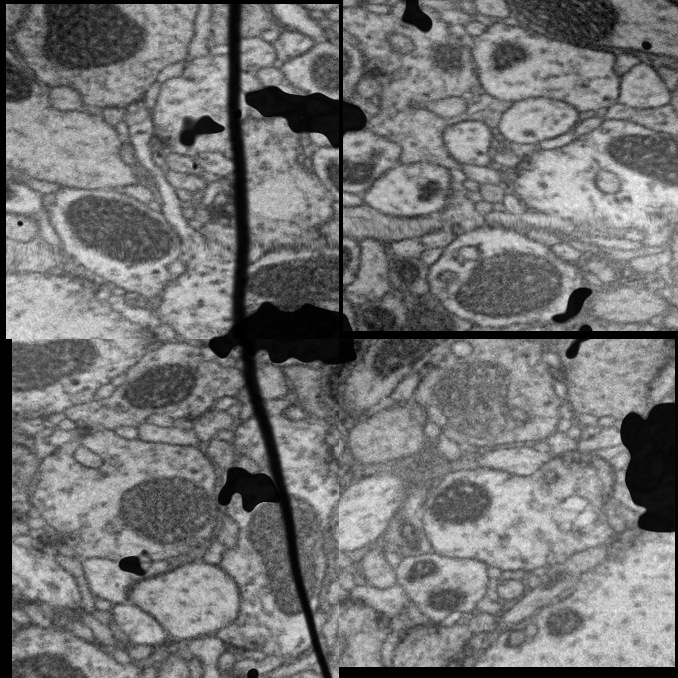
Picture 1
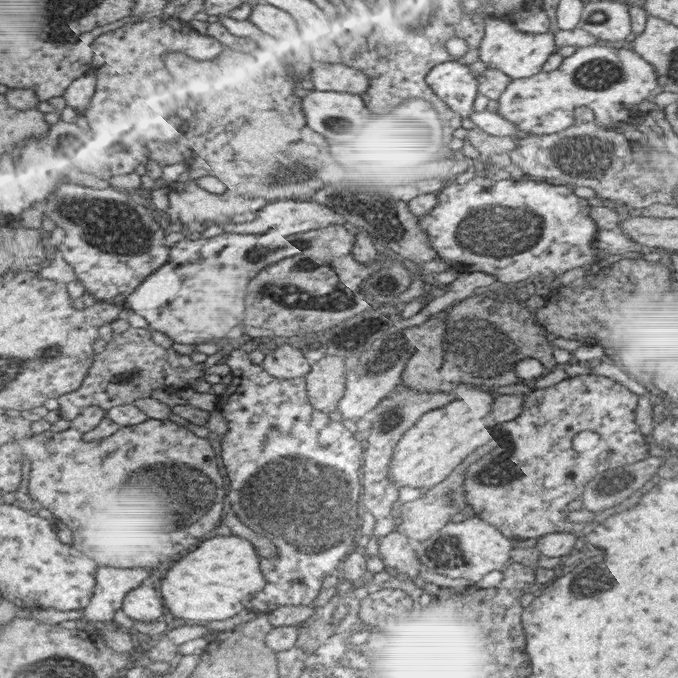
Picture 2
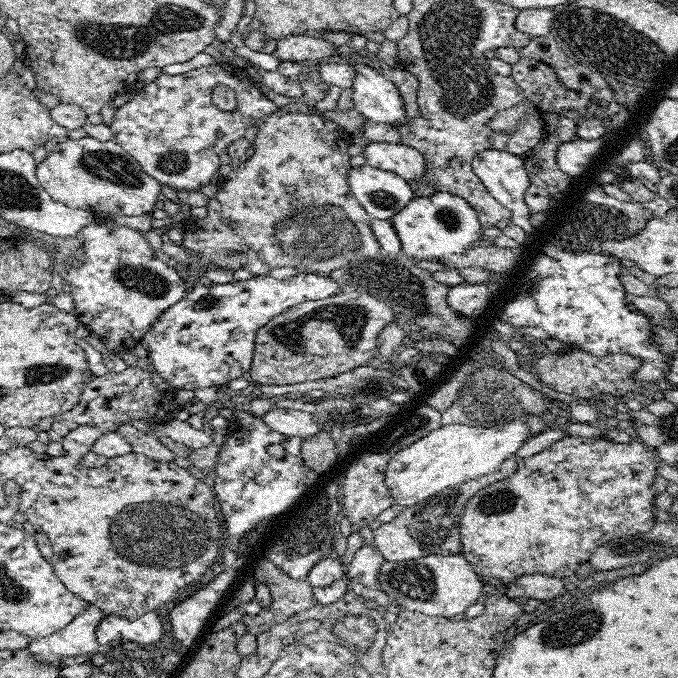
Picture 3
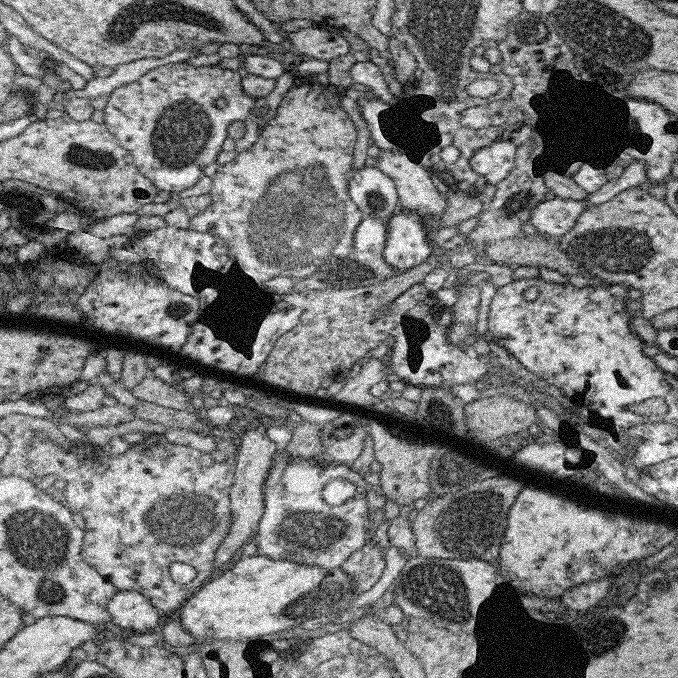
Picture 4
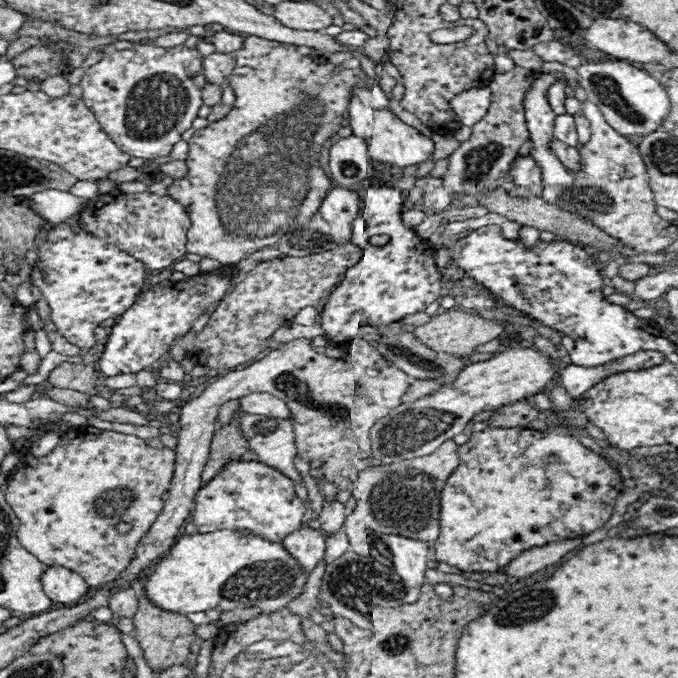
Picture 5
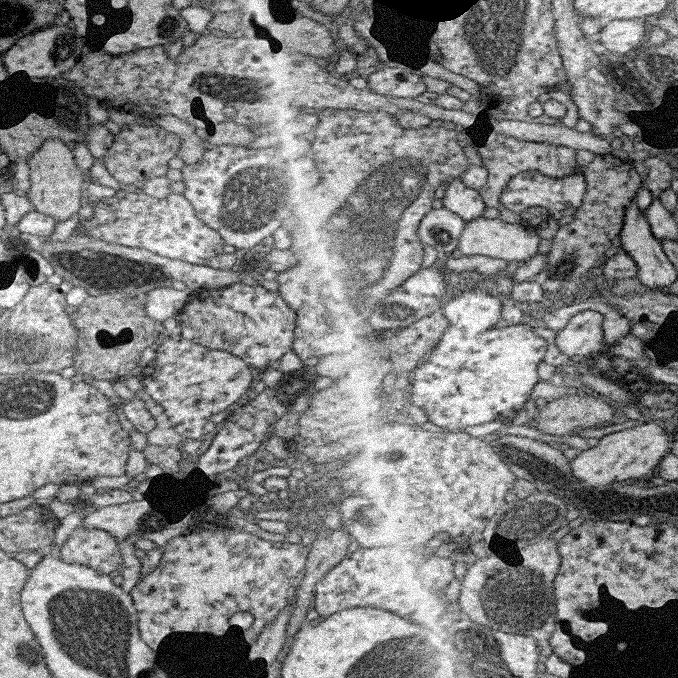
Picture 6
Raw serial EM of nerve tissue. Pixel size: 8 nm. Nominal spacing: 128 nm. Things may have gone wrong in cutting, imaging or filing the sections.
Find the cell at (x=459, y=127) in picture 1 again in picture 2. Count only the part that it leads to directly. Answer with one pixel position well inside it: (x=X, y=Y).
(x=451, y=82)

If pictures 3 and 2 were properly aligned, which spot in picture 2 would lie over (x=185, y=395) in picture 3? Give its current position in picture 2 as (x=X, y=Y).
(x=186, y=356)

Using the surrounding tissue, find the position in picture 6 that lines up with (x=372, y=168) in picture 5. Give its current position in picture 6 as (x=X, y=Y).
(x=463, y=264)

